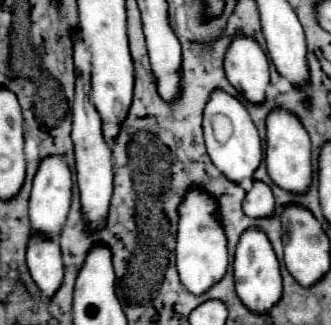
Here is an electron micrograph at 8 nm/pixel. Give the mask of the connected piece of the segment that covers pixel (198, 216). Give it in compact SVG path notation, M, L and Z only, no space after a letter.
M189 189L185 201L181 203L179 209L179 229L177 229L177 271L179 271L179 279L183 283L183 287L193 293L193 295L203 295L205 291L209 291L215 283L219 283L225 277L227 265L229 265L229 255L227 255L227 237L217 221L217 203L213 201L213 197L209 197L209 193L201 193L199 189Z

